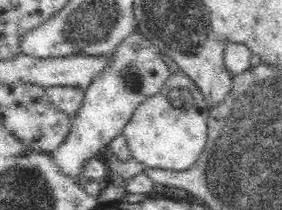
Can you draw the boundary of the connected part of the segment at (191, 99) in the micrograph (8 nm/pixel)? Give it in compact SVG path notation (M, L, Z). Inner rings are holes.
M181 71L171 74L167 83L157 96L151 96L134 111L129 124L125 126L121 134L127 142L131 157L148 168L160 169L163 171L185 171L191 168L206 146L207 127L210 116L210 105L204 95L197 89L197 86Z

